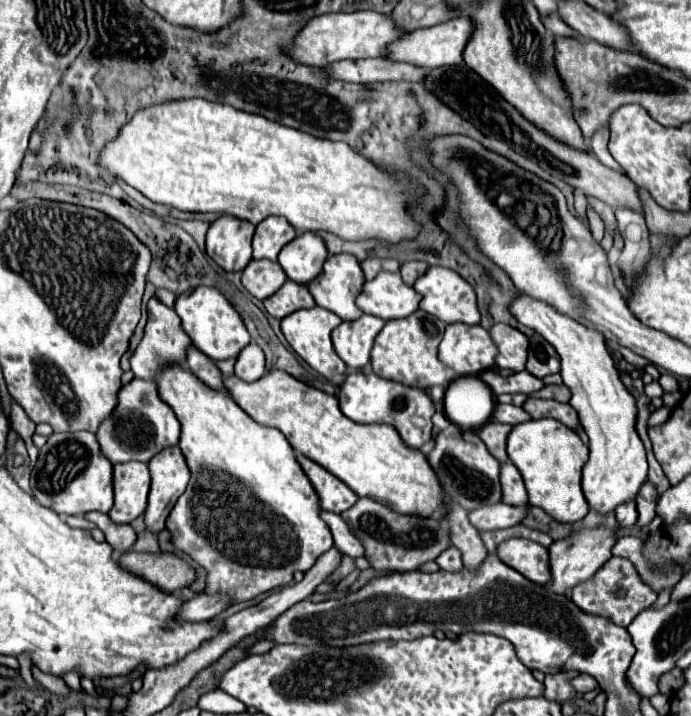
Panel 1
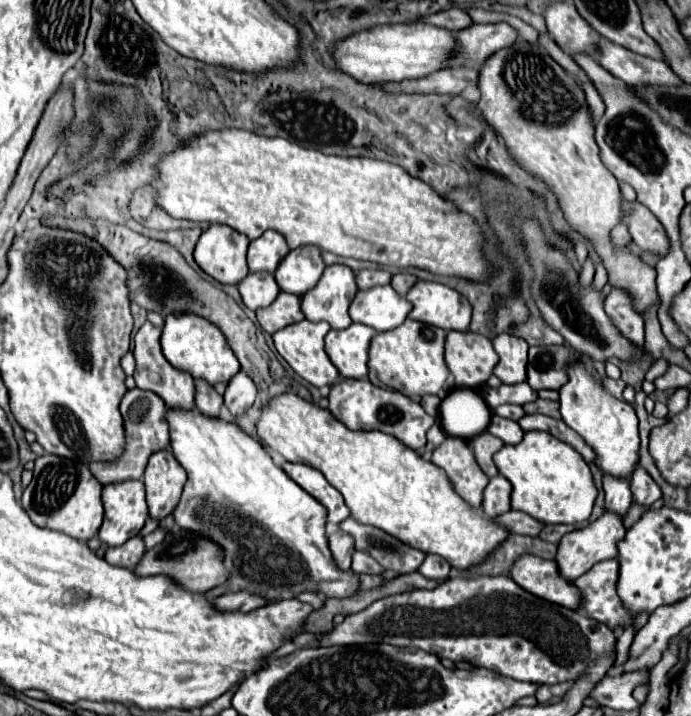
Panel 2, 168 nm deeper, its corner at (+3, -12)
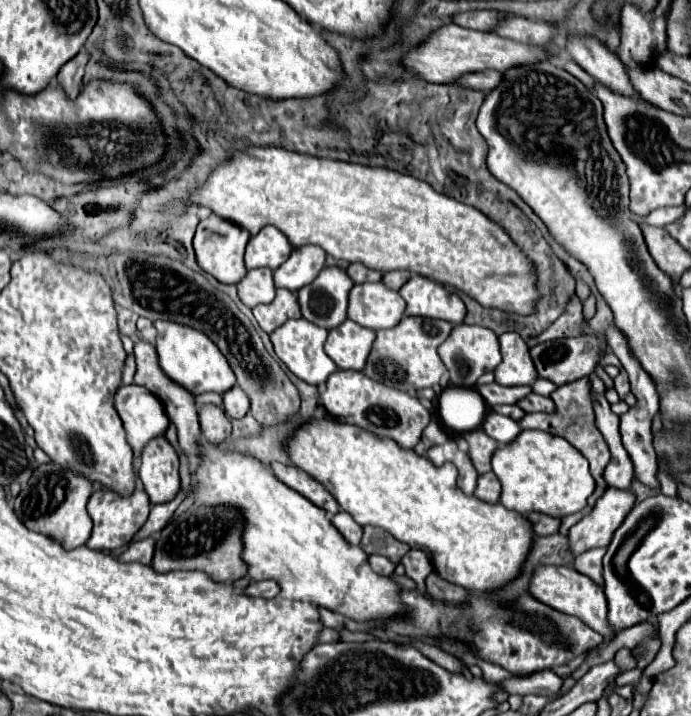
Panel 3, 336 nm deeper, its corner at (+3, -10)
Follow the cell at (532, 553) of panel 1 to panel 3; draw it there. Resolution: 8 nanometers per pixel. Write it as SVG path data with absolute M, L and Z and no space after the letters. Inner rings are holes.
M540 566L534 572L534 578L530 582L530 592L532 592L534 598L548 604L550 608L556 608L558 612L582 618L582 622L586 622L592 630L598 630L598 634L602 634L604 638L614 636L614 630L610 630L610 624L608 624L608 618L606 618L608 604L606 604L606 598L604 598L604 588L594 586L594 582L590 582L590 578L586 578L584 574L578 574L574 568Z

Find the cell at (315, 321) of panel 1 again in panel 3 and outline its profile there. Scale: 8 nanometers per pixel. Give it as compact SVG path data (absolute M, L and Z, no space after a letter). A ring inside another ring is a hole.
M298 318L298 320L288 320L284 326L276 328L272 334L270 334L270 340L274 344L274 352L276 356L286 364L286 368L296 374L298 378L302 378L304 382L308 384L322 384L326 382L326 378L336 372L338 368L334 366L334 362L324 354L324 340L326 340L328 332L324 328L318 328L314 326L312 322L304 320L304 318Z

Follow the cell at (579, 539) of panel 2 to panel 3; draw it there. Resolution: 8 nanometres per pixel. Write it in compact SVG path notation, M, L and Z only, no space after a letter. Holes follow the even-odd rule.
M610 486L604 496L598 498L592 512L570 528L572 554L578 556L596 546L608 546L616 528L632 510L634 500L636 496L632 490L614 490Z

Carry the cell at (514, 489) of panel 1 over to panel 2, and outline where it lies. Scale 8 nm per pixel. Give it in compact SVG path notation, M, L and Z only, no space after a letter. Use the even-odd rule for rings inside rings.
M494 476L490 478L486 490L484 490L484 514L490 518L500 516L502 512L510 510L510 492L512 484L504 476Z

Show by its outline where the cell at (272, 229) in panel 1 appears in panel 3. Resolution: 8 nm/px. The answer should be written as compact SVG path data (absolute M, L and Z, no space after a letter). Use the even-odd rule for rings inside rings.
M266 226L256 236L252 236L246 246L246 268L252 270L266 266L276 270L288 260L292 250L294 248L290 246L288 238L278 228Z

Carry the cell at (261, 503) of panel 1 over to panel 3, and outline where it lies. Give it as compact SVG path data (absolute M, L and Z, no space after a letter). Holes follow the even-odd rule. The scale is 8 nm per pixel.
M200 442L200 452L202 462L198 462L200 466L194 470L196 502L202 506L234 504L242 510L246 518L242 558L248 564L248 576L254 582L276 580L282 588L282 598L310 602L318 608L328 608L356 622L380 622L390 620L394 614L398 614L398 608L402 608L402 602L398 602L398 594L402 592L400 584L394 582L394 578L376 574L368 564L368 556L364 554L364 550L360 546L350 546L346 540L342 540L342 534L338 534L322 508L314 506L310 500L282 484L278 478L274 478L272 470L262 466L252 456L244 456L238 452L222 452L218 450L218 446L208 446L206 442Z

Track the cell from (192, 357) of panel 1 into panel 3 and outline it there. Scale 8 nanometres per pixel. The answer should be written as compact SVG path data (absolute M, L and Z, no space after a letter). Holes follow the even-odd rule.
M202 406L200 412L200 428L202 428L202 436L208 444L222 444L230 432L232 432L232 426L230 426L230 420L228 416L224 414L222 408L216 408L216 406Z

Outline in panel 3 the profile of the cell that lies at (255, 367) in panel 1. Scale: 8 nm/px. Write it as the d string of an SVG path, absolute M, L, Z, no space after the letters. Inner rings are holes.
M238 386L230 388L224 394L224 412L228 418L242 418L246 416L248 410L250 410L250 400Z

